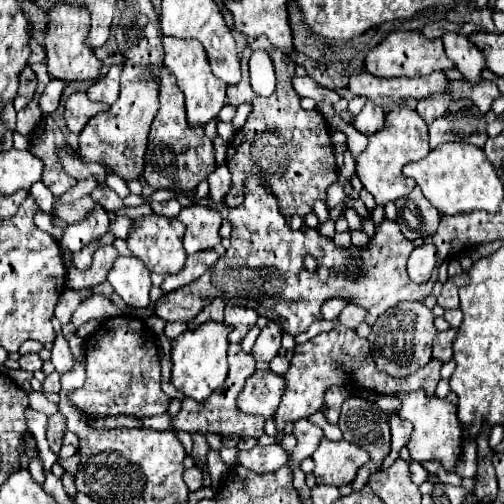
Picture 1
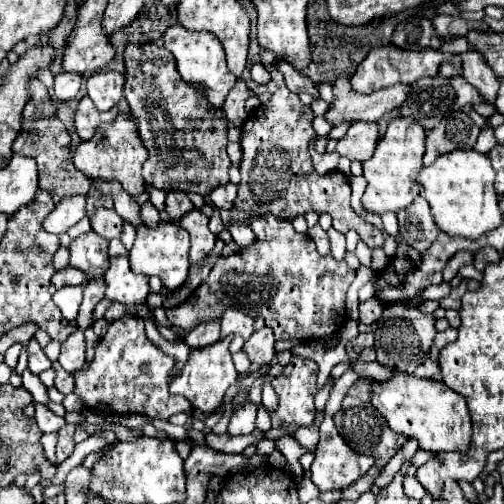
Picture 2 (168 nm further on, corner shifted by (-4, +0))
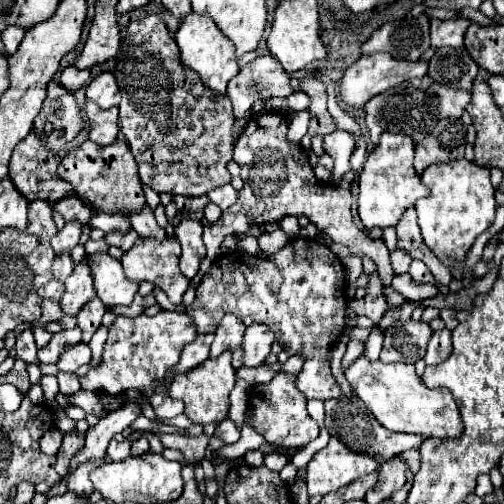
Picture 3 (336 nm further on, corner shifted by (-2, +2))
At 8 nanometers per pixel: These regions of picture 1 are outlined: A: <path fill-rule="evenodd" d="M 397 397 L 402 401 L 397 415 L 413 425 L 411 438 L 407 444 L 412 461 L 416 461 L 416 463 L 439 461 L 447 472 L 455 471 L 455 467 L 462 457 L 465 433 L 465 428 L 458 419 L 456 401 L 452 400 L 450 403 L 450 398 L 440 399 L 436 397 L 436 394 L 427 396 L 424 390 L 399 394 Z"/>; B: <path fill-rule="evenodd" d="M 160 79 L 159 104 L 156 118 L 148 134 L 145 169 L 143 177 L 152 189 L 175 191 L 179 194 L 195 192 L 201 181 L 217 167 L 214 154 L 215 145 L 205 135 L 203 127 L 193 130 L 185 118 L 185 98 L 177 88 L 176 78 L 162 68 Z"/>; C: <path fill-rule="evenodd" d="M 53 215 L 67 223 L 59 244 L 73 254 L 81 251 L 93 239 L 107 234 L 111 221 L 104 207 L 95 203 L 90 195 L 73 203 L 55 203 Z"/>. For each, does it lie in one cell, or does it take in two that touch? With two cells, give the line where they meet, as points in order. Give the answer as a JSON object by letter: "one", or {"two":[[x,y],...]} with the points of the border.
{"A":"one","B":"one","C":{"two":[[95,203],[82,218],[68,225]]}}

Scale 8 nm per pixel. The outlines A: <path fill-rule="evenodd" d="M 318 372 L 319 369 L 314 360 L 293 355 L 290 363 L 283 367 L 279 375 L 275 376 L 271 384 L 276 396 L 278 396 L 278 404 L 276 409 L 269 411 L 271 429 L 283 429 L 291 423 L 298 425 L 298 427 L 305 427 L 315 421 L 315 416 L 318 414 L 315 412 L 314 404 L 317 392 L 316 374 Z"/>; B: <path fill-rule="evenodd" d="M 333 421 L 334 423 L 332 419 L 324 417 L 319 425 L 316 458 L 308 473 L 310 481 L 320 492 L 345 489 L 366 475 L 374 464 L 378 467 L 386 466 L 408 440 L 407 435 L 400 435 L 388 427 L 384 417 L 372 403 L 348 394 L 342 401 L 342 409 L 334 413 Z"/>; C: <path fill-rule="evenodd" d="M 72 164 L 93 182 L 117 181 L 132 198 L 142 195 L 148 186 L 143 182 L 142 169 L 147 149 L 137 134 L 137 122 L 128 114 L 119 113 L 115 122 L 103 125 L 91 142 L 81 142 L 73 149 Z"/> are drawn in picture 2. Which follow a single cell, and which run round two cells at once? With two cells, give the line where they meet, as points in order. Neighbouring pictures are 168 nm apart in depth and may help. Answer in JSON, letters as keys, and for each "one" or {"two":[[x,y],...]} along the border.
{"A":"one","B":{"two":[[334,423],[333,425],[337,432],[348,445],[358,452],[369,454],[375,463]]},"C":"one"}

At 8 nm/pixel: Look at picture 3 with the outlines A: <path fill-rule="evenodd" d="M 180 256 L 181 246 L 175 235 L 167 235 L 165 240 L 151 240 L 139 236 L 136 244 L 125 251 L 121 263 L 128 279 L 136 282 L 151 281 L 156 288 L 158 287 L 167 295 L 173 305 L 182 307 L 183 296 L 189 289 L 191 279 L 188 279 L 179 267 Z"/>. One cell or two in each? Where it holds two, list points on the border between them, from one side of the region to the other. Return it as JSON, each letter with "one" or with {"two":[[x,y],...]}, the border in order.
{"A":"one"}

